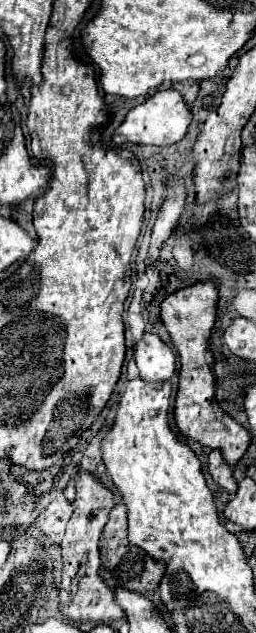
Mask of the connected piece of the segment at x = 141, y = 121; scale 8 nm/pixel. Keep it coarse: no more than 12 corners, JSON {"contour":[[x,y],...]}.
{"contour":[[173,88],[135,106],[115,144],[171,146],[191,108]]}

